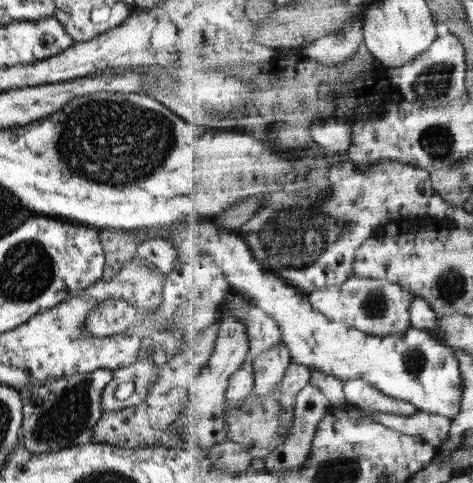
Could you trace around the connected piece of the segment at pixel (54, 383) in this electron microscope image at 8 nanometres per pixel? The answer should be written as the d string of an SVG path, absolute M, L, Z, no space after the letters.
M96 370L90 373L74 374L69 376L45 379L44 383L38 382L26 384L19 392L21 397L21 426L19 429L19 441L24 449L30 453L46 453L58 451L63 447L80 445L92 441L92 428L102 415L100 407L100 392L110 381L111 370Z

